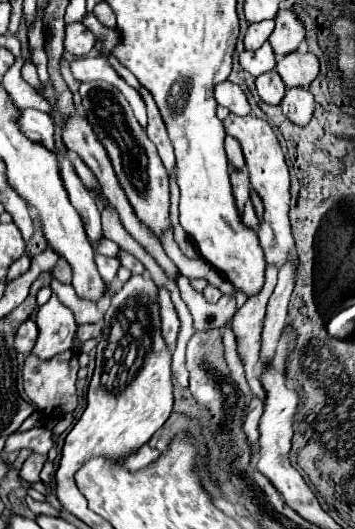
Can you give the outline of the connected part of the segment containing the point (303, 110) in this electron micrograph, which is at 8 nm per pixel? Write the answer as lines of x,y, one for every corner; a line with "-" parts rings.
294,87
286,91
286,97
282,99
282,111
284,115
298,127
306,127
314,115
314,97
308,89

